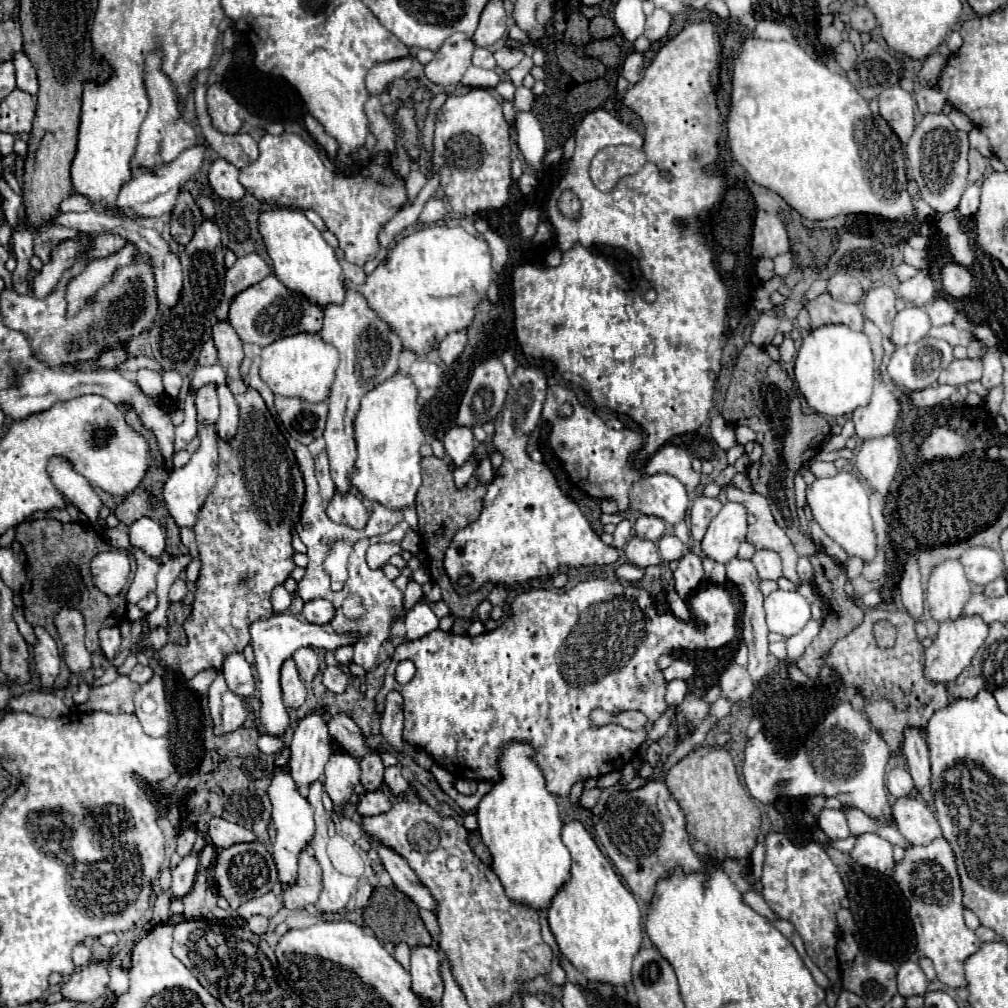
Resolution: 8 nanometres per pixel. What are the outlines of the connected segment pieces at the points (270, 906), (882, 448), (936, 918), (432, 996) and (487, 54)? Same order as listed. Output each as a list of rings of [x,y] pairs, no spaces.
[[[270,891],[266,895],[262,895],[262,897],[256,897],[256,899],[250,899],[250,901],[242,903],[238,907],[238,915],[242,915],[244,919],[248,919],[252,915],[264,915],[264,917],[270,919],[270,917],[274,917],[278,913],[280,907],[282,907],[280,899]]]
[[[894,435],[864,441],[858,447],[854,465],[860,471],[860,475],[884,497],[888,495],[888,489],[896,477],[896,469],[900,463],[900,449],[898,439]]]
[[[936,839],[924,847],[908,847],[904,861],[894,867],[894,879],[910,901],[910,919],[918,939],[916,953],[934,961],[936,975],[944,985],[954,989],[966,987],[964,961],[980,949],[982,941],[964,925],[962,887],[950,843],[946,839]]]
[[[416,945],[410,949],[410,973],[412,973],[412,989],[428,1001],[428,1005],[436,1007],[442,993],[442,977],[440,977],[442,955],[436,947]]]
[[[477,47],[472,56],[472,64],[484,69],[494,69],[496,60],[493,54],[486,48]]]

